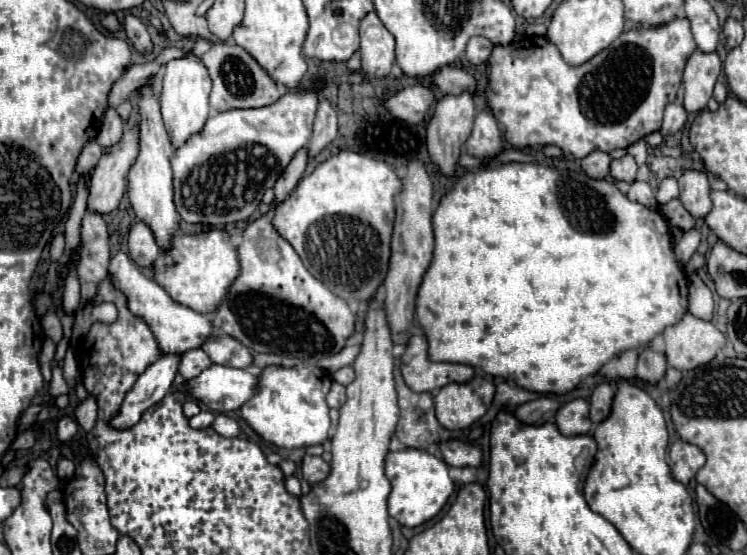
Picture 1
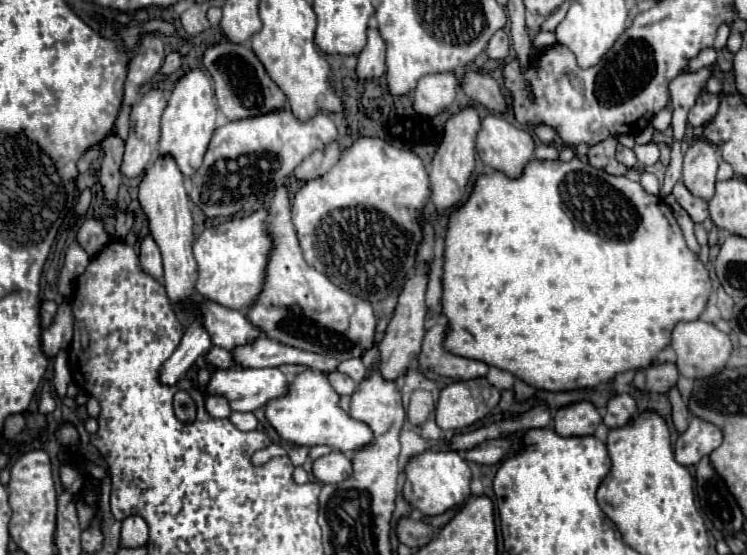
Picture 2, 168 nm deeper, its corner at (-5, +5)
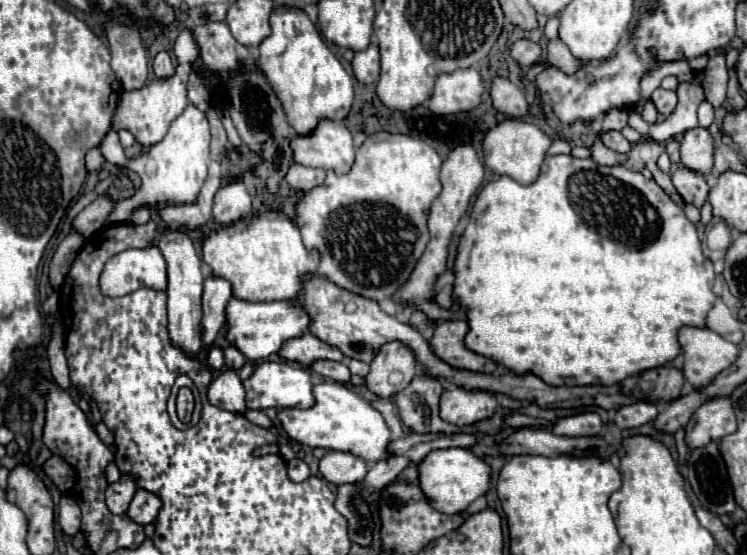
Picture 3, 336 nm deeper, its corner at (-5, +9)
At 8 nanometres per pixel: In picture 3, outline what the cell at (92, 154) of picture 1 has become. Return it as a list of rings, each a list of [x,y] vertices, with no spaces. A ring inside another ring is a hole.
[[[72,231],[70,235],[64,237],[64,241],[58,245],[52,261],[50,261],[50,283],[54,289],[60,289],[64,277],[70,271],[70,265],[74,261],[74,257],[78,255],[82,243],[86,241],[86,237],[78,231]]]

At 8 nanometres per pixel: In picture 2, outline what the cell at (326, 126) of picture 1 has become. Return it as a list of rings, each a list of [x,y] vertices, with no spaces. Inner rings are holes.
[[[330,143],[324,151],[314,151],[308,159],[304,159],[302,165],[296,167],[292,177],[298,181],[312,181],[312,179],[328,173],[332,169],[332,165],[340,159],[340,155],[342,155],[340,145]]]

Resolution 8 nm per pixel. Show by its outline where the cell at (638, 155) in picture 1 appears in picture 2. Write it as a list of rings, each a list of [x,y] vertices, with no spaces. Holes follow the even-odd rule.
[[[648,143],[648,145],[636,145],[634,153],[638,157],[638,161],[642,165],[654,165],[660,159],[660,151],[656,147],[656,143]]]

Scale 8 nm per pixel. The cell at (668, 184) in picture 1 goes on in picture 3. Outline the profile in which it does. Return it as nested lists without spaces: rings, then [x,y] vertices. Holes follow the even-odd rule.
[[[658,87],[658,89],[652,93],[650,99],[654,101],[656,109],[658,109],[662,115],[670,115],[670,113],[676,109],[676,105],[678,105],[678,95],[676,95],[676,91],[668,91],[668,89],[662,89],[662,87]]]

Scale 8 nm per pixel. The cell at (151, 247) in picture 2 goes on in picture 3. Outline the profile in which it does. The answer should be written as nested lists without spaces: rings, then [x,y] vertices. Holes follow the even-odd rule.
[[[156,245],[144,247],[144,249],[126,249],[114,257],[114,261],[108,261],[102,277],[100,277],[100,289],[108,297],[122,297],[128,295],[140,287],[152,287],[158,291],[166,289],[166,263]]]

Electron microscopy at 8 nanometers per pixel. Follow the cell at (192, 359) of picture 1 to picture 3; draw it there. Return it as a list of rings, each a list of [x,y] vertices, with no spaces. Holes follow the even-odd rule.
[[[226,347],[224,349],[224,363],[226,363],[226,367],[238,371],[246,363],[246,357],[236,347]]]

